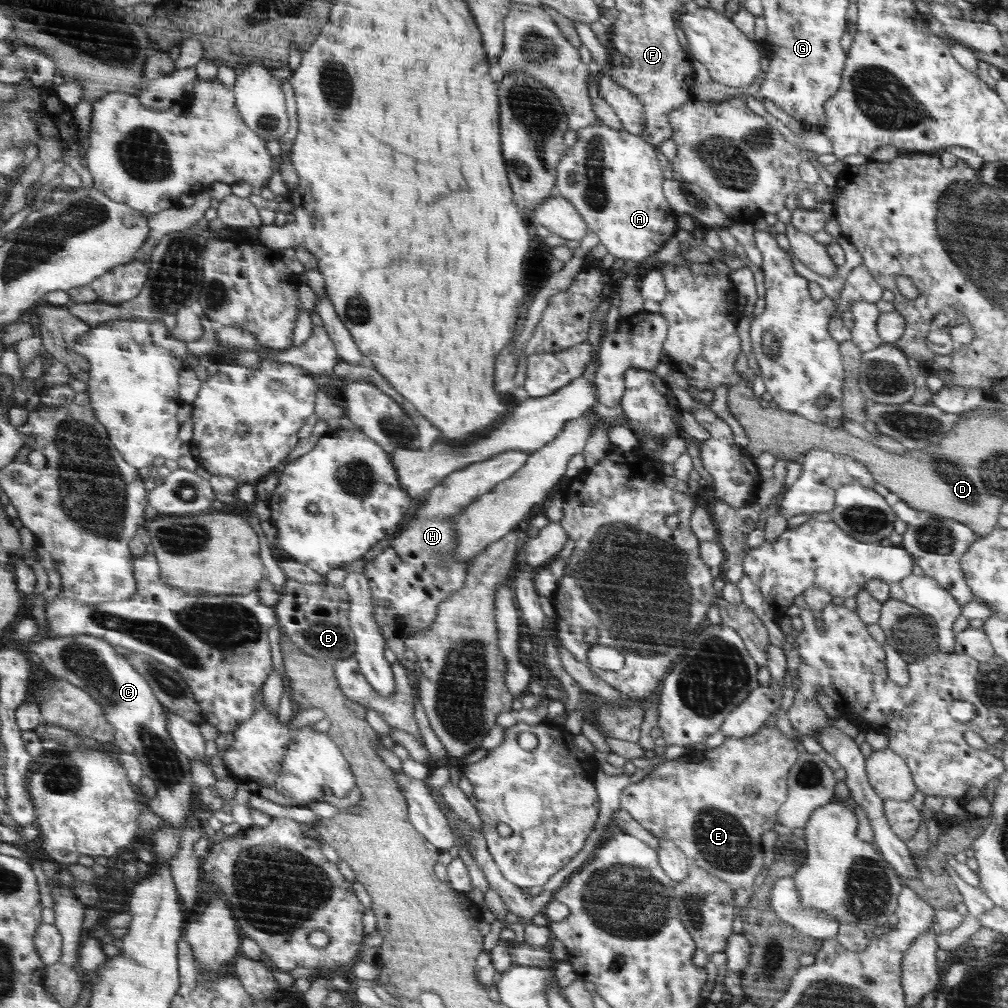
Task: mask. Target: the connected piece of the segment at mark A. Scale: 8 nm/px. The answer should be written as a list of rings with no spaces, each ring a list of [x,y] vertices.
[[[599,122],[585,129],[577,130],[577,140],[569,148],[569,153],[562,157],[557,166],[557,188],[555,193],[569,199],[581,217],[588,223],[590,232],[598,235],[600,243],[606,246],[608,253],[616,259],[633,260],[637,264],[648,259],[674,236],[678,214],[664,200],[658,158],[654,148],[640,135],[630,134],[627,130],[614,130]]]

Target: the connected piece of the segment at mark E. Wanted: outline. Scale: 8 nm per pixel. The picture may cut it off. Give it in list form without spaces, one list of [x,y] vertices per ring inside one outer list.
[[[764,726],[744,739],[726,737],[720,746],[708,748],[708,754],[700,762],[688,762],[690,758],[683,755],[658,764],[642,780],[622,790],[620,807],[654,836],[676,844],[691,863],[728,882],[734,890],[752,890],[752,884],[756,884],[754,878],[762,868],[760,838],[776,822],[776,812],[780,812],[786,800],[786,774],[798,756],[796,740],[782,734],[777,726]]]

